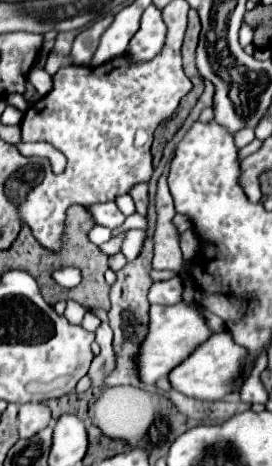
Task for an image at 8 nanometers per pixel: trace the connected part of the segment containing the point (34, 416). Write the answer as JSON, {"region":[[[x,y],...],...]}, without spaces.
{"region":[[[22,404],[18,412],[20,438],[32,438],[50,424],[50,408],[46,404]]]}

